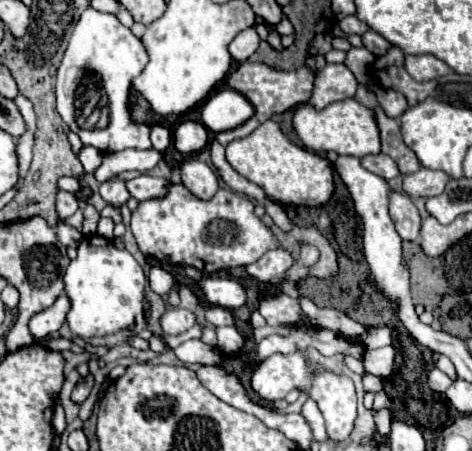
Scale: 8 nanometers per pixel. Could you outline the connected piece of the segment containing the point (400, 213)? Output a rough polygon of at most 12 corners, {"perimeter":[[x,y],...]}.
{"perimeter":[[392,192],[390,218],[402,240],[418,240],[420,212],[406,194]]}

